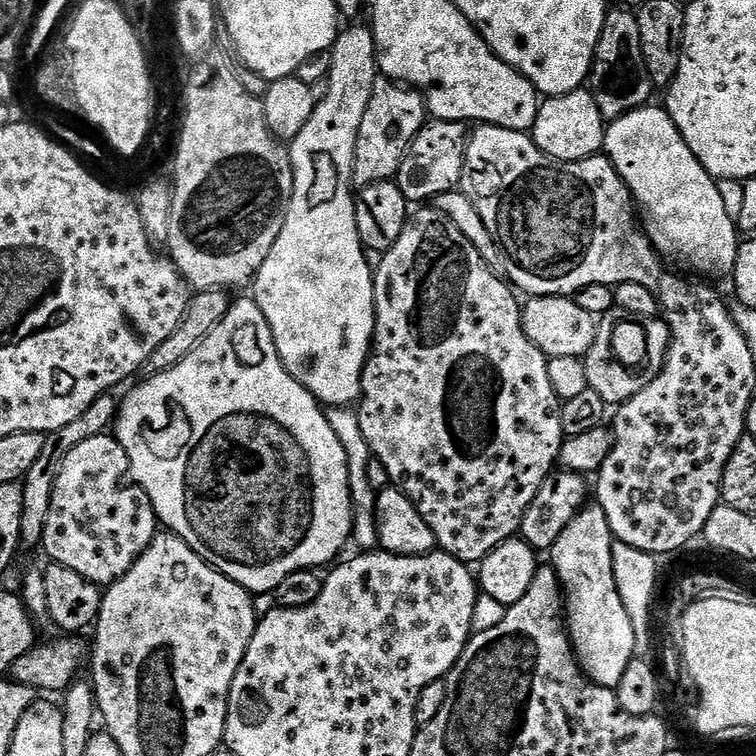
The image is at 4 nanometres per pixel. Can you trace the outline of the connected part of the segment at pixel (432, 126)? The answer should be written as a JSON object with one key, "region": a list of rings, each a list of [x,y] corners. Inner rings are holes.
{"region":[[[437,120],[425,123],[400,164],[394,183],[410,202],[428,202],[444,192],[453,191],[464,173],[464,155],[468,149],[469,129],[459,120]]]}

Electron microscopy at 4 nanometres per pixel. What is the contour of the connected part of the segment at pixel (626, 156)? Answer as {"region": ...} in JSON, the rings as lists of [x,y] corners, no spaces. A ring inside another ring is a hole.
{"region":[[[652,107],[637,108],[636,111],[627,112],[611,121],[604,134],[603,151],[632,192],[632,199],[642,213],[642,224],[648,239],[665,261],[673,260],[674,263],[697,272],[692,274],[700,278],[720,276],[723,272],[724,275],[731,273],[736,267],[736,256],[740,253],[742,240],[734,217],[726,214],[719,183],[701,166],[690,146],[686,146],[682,134],[676,129],[675,122],[668,117],[667,111],[663,107]]]}

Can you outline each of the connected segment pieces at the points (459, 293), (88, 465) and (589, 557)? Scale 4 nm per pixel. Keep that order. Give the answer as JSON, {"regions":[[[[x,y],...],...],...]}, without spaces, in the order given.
{"regions":[[[[432,206],[421,208],[424,208],[421,212],[411,213],[398,242],[394,242],[394,246],[379,257],[380,265],[377,263],[374,268],[376,333],[372,335],[372,346],[360,379],[358,415],[368,449],[389,481],[404,492],[406,498],[410,498],[418,514],[422,514],[426,526],[434,530],[437,545],[454,558],[472,566],[489,556],[499,544],[504,544],[519,533],[520,523],[530,502],[534,502],[542,482],[557,467],[560,448],[566,439],[560,417],[562,402],[554,394],[554,386],[550,386],[549,357],[538,350],[530,338],[526,338],[522,304],[516,301],[517,293],[488,267],[470,238],[466,238],[466,234],[462,234],[462,230],[458,230],[458,226],[448,220],[445,212],[438,212]]],[[[105,434],[86,438],[66,458],[54,482],[54,494],[50,498],[50,514],[46,514],[46,530],[42,549],[51,563],[61,564],[77,574],[82,574],[92,584],[107,586],[121,580],[134,566],[134,562],[158,535],[156,511],[147,494],[130,482],[128,455],[115,435]]],[[[592,502],[573,518],[566,530],[562,530],[558,542],[550,550],[550,564],[556,569],[560,587],[564,589],[566,631],[572,642],[572,651],[576,653],[576,663],[593,684],[615,690],[618,682],[622,682],[622,674],[626,674],[626,666],[630,666],[630,662],[636,656],[636,647],[634,626],[630,622],[630,614],[626,614],[626,606],[622,606],[622,598],[618,594],[614,578],[613,543],[614,537],[606,514],[599,504]]]]}

